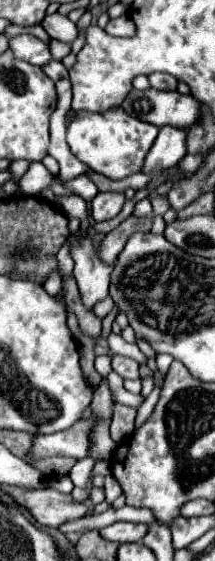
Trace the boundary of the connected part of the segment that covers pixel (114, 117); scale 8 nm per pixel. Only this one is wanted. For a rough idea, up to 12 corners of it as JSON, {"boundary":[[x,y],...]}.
{"boundary":[[116,107],[68,125],[72,153],[108,179],[138,173],[156,125]]}

